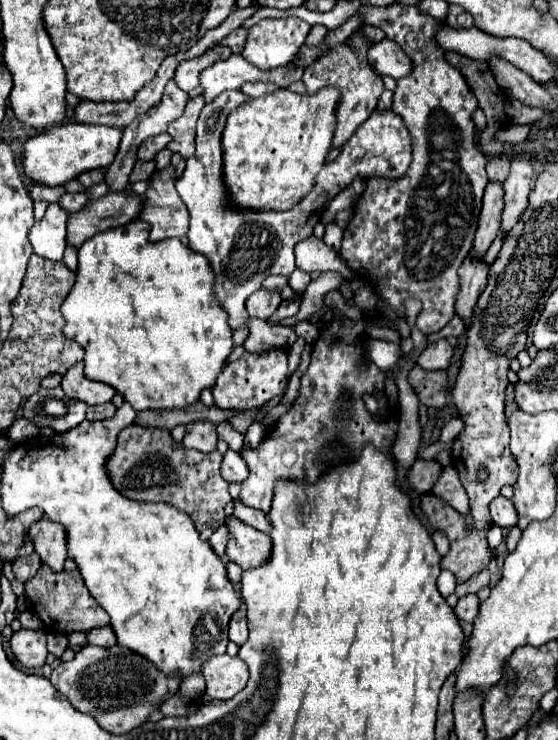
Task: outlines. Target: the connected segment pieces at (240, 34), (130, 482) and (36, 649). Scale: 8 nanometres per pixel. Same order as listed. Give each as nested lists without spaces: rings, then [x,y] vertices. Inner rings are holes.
[[[237,29],[237,33],[229,33],[229,37],[223,37],[217,45],[227,45],[233,53],[239,55],[243,51],[245,39],[247,39],[247,29]]]
[[[131,425],[119,433],[119,445],[107,461],[107,471],[117,491],[121,491],[127,499],[169,503],[189,513],[201,533],[201,539],[209,539],[225,521],[223,507],[231,501],[227,491],[229,483],[219,473],[221,459],[223,455],[219,451],[203,455],[183,447],[167,429],[145,429]]]
[[[19,629],[13,633],[11,641],[11,651],[15,659],[23,667],[43,667],[45,657],[47,657],[47,645],[45,645],[45,631],[43,629]]]

